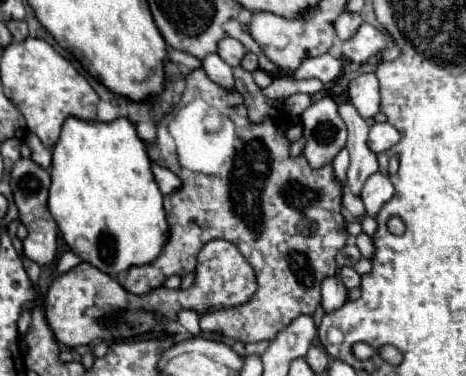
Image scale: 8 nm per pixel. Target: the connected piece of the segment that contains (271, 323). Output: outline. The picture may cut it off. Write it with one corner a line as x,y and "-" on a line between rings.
197,69
197,71
189,73
189,75
187,75
187,81
189,81
189,85
193,87
195,95
199,95
203,101
207,101
207,103
227,103
225,107
219,105
219,111
229,111
231,119
235,119
235,133
237,133
237,139
235,139
235,155
231,157
231,169
229,169
227,175
219,175
219,179
215,179
213,175
201,175
201,173
195,173
195,171
189,171
189,169
183,169
183,171
179,173
179,177
183,179
181,189
177,189
175,193
171,193
171,195
165,197
165,213
167,213
167,223
169,223
169,241
165,243
165,247
163,247
159,259
155,259
155,263
147,265
147,267
131,267
131,271
127,271
127,279
125,279
123,287
125,287
125,291
129,291
129,293
133,293
133,295
147,295
147,293
151,293
153,289
159,289
159,287
163,285
163,281
165,281
167,277
171,277
171,275
187,275
187,273
193,273
193,271
195,271
195,255
201,251
201,247
203,247
207,241
213,241
213,239
231,241
231,243
241,251
241,255
249,261
249,265
253,267
255,277
257,277
257,291
255,291
255,295
253,295
247,303
241,303
241,305
235,305
235,307
221,307
221,309
205,311
205,313
201,315
201,331
203,331
203,333
213,333
213,331
215,331
215,333
223,333
223,335
227,335
227,337
241,339
241,341
247,341
247,343
255,343
255,341
263,341
263,339
271,341
271,339
277,337
277,333
281,333
281,331
283,331
293,319
297,319
299,315
313,315
315,307
317,307
319,301
321,301
321,283
323,283
323,279
337,275
337,261
335,261
335,255
339,253
339,249
343,249
343,245
345,245
345,241
347,241
345,217
343,217
343,213
341,213
341,199
343,199
343,189
345,189
345,185
343,185
343,183
337,179
337,175
333,173
333,165
331,165
331,163
327,163
327,165
323,165
323,167
319,167
319,169
311,169
311,165
307,163
307,159
305,159
303,153
297,155
297,157
291,155
291,151
289,151
289,149
291,149
291,141
287,139
285,123
283,123
283,121
278,122
277,119
265,119
265,121
261,121
261,123
249,121
245,99
243,99
243,95
241,95
237,89
219,87
217,83
213,83
213,81
205,75
203,69

